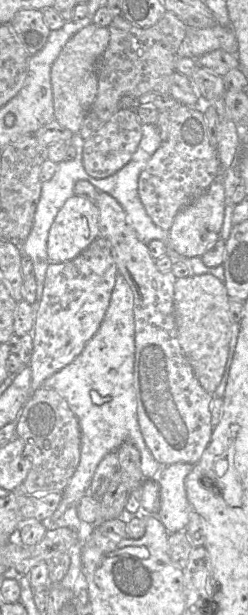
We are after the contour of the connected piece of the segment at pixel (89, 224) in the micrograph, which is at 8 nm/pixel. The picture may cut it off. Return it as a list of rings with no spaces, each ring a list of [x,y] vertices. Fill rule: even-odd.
[[[73,195],[59,210],[50,228],[47,240],[49,261],[70,261],[99,236],[99,209],[95,201]]]

